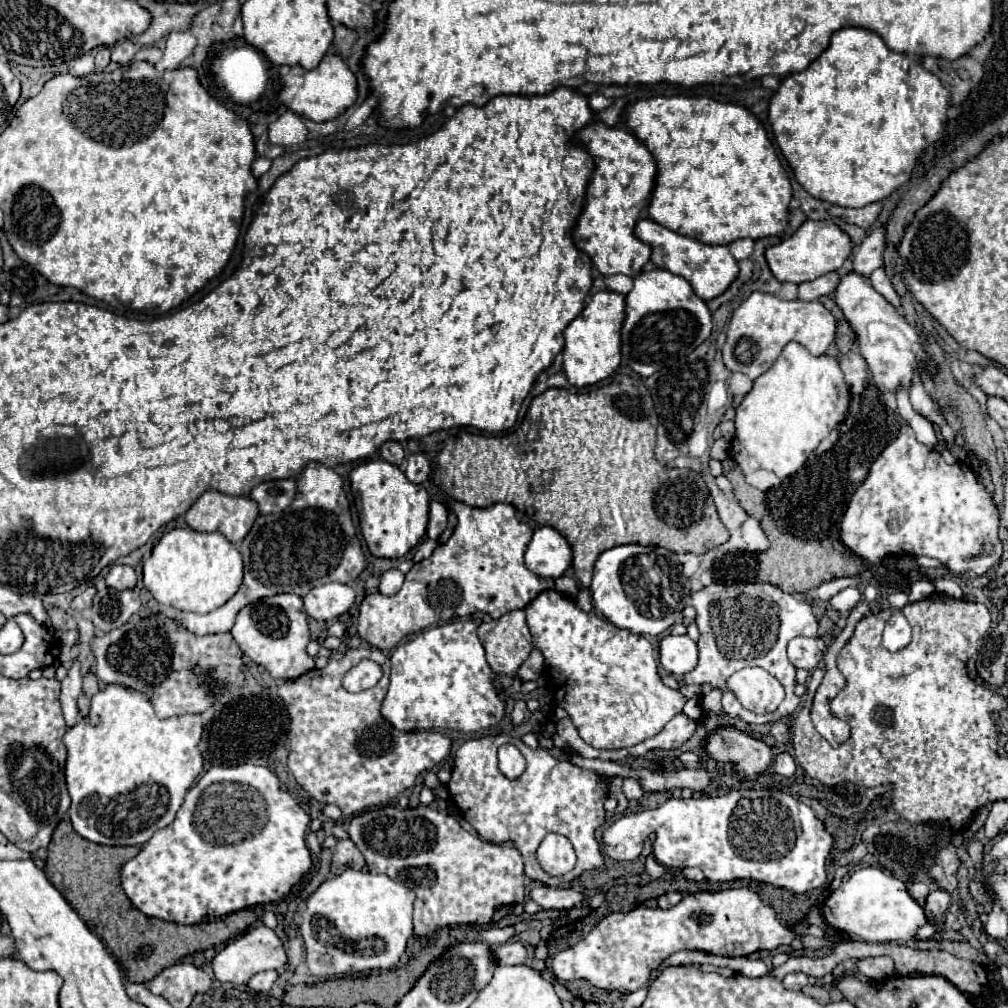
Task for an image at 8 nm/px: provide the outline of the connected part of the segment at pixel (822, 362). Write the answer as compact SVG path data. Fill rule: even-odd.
M788 342L772 368L754 380L754 388L736 408L732 458L744 474L758 468L786 478L800 470L818 444L844 422L850 390L840 364L832 356L812 356L802 344Z

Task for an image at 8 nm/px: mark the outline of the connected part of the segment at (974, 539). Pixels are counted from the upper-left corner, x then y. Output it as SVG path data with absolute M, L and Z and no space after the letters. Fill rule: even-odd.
M902 426L898 436L882 450L882 454L872 462L868 478L854 492L848 510L842 520L840 538L854 554L876 564L888 554L908 554L908 556L928 556L938 558L954 576L964 576L966 580L976 580L986 576L1000 564L1002 542L998 538L998 510L992 496L986 492L984 484L972 472L970 466L956 462L946 464L936 450L928 450L920 444L910 426ZM982 544L994 544L994 554L988 558L974 558Z

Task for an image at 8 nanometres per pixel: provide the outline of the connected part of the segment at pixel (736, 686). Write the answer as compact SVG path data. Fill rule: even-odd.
M762 668L738 670L728 678L726 684L742 706L754 714L774 712L778 706L776 702L780 700L776 694L782 694L778 690L784 690L782 684Z

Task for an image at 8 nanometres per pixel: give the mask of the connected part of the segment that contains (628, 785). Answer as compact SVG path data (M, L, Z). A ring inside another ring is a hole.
M626 778L622 790L624 790L624 796L628 800L638 800L638 798L644 796L644 788L642 788L640 780L636 780L636 778Z

